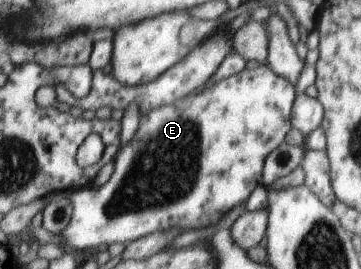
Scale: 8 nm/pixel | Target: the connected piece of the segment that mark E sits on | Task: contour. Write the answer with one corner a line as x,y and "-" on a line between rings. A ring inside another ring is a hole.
266,63
261,64
258,68
250,70
246,68
244,71
218,82
210,89
201,90
193,95
188,95
177,103
162,108
156,108
152,114
140,116
139,129
133,138
124,144
119,150
119,154
115,157
115,169
110,179
98,188
98,190
74,190
71,194
71,200
74,204
72,220
68,224
68,228
64,232
60,232
64,240
65,249
69,250
88,250
88,248
100,248
100,246
112,246
112,244
123,244
125,246
134,243
136,240
142,239
144,236
162,232
162,230
192,230
192,228
202,228
202,226
210,226
210,224
218,224
230,210
234,210
236,206
242,206
246,203
250,194
262,184
265,173
266,160
269,159
270,152
274,152
276,148
282,147
288,132
293,128
293,107
297,100
297,90
290,80
286,80
286,76
280,76
278,72
274,72
274,68
270,68

